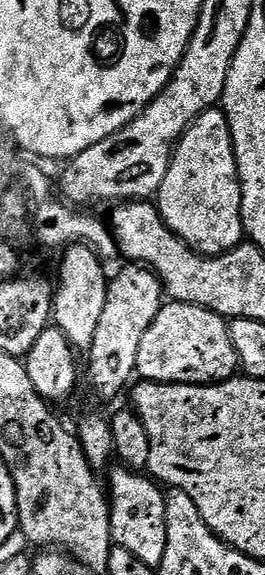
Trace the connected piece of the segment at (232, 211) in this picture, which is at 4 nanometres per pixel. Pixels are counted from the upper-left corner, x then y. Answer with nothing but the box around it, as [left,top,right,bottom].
[154,109,245,254]

